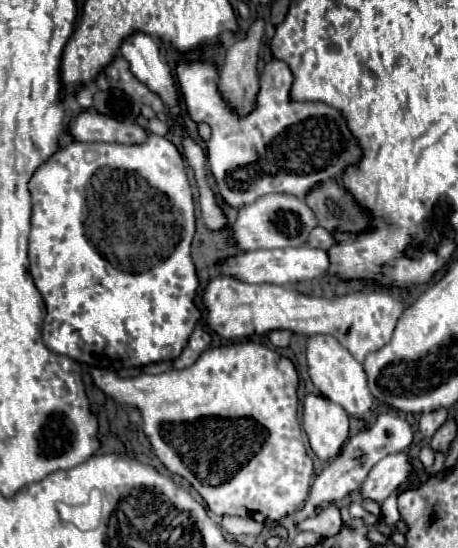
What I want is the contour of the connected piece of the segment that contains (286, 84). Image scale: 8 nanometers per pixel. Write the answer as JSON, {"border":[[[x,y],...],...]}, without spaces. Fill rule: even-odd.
{"border":[[[271,60],[265,64],[261,72],[261,96],[257,96],[257,108],[241,118],[233,116],[225,108],[225,100],[217,92],[217,68],[203,62],[179,62],[177,66],[177,80],[181,88],[181,96],[185,100],[187,114],[195,122],[207,122],[211,126],[211,140],[207,142],[207,158],[211,174],[217,182],[217,192],[221,198],[233,206],[241,208],[245,204],[253,204],[259,196],[277,192],[277,194],[293,194],[297,198],[305,198],[317,184],[329,178],[341,176],[341,172],[349,166],[357,166],[363,158],[363,148],[359,140],[347,126],[345,116],[323,102],[295,102],[291,100],[291,86],[293,86],[293,72],[283,60]]]}

